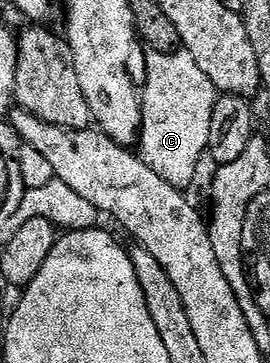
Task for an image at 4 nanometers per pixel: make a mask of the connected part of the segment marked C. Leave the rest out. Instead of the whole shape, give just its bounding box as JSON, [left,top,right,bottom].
[139,48,219,190]

